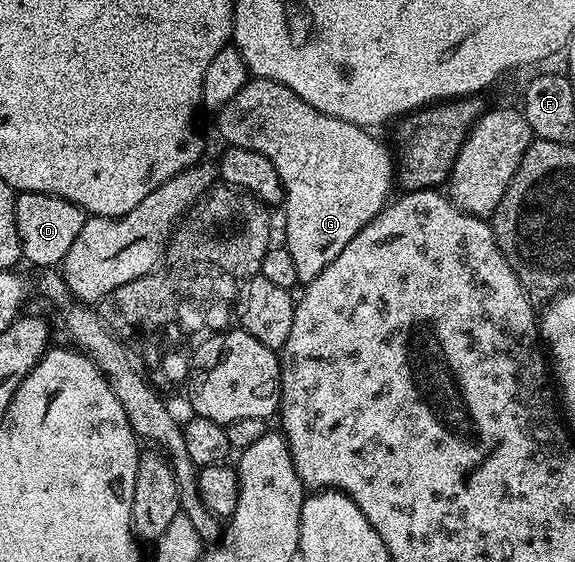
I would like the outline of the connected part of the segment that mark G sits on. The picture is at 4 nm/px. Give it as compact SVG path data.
M248 79L247 85L227 105L218 109L215 124L219 132L232 148L244 148L250 152L261 154L271 160L277 170L279 182L285 193L281 211L287 215L287 225L283 232L287 235L285 246L289 254L293 254L293 262L297 269L297 278L306 282L317 278L349 242L365 227L381 210L387 207L392 199L391 184L397 180L397 160L391 152L375 137L374 131L356 124L345 122L341 118L333 118L329 114L321 114L309 102L305 102L289 86L278 84L272 80Z

